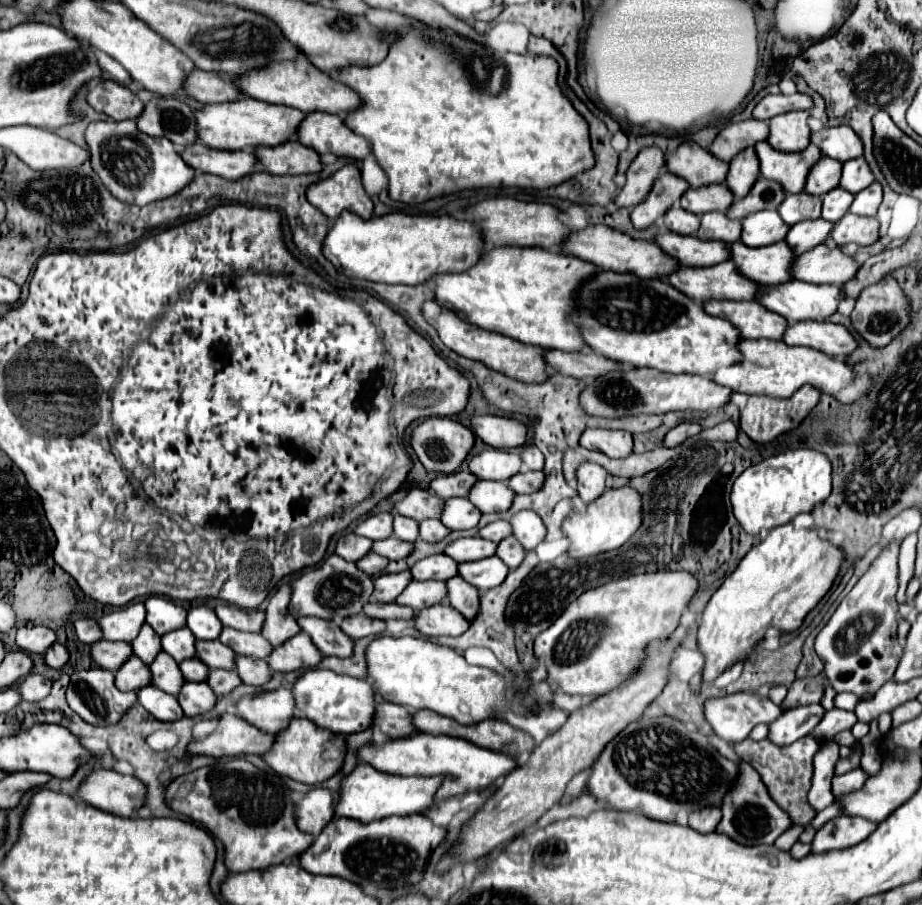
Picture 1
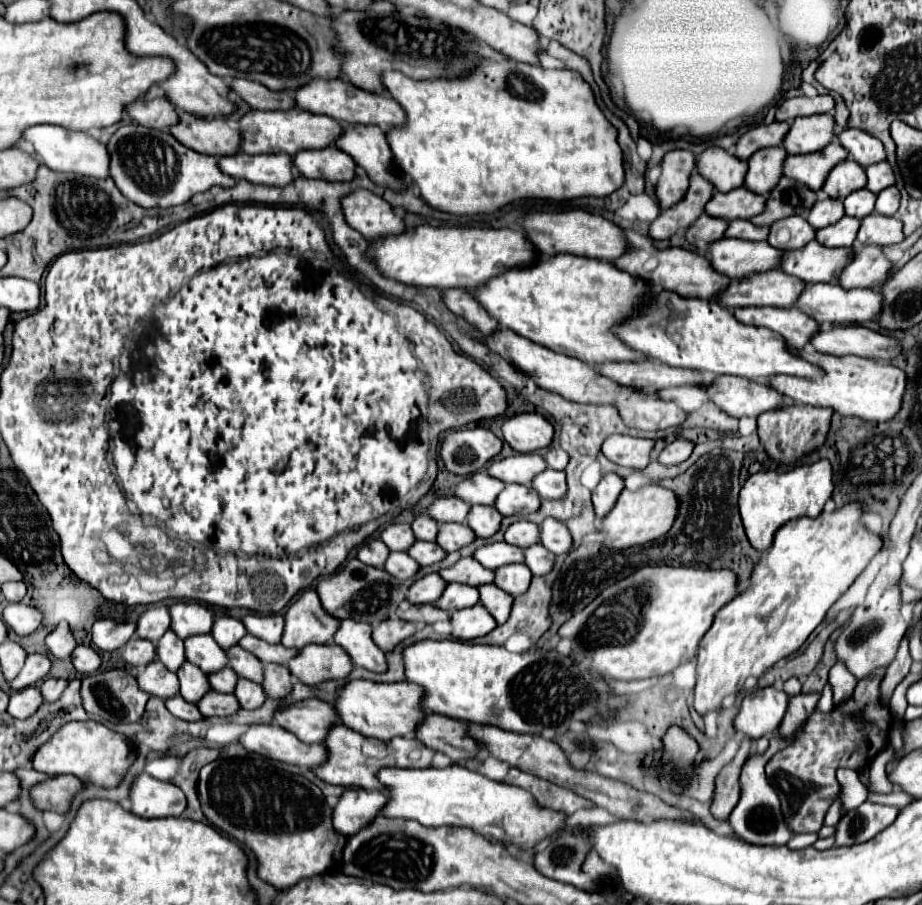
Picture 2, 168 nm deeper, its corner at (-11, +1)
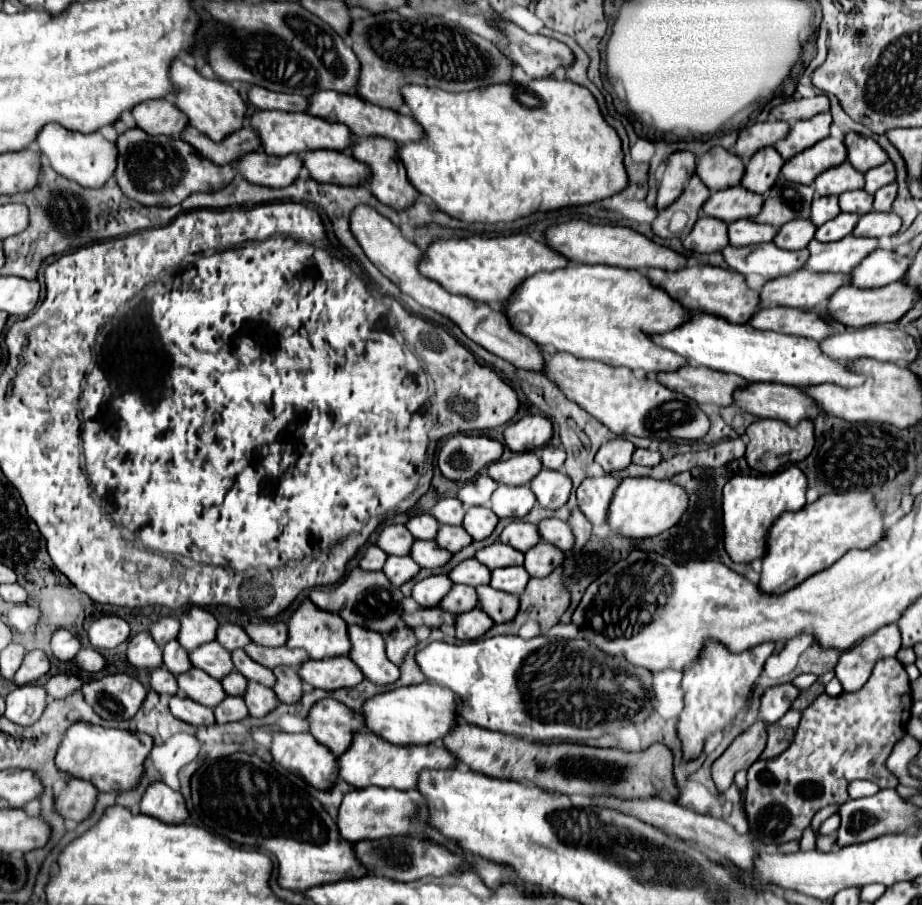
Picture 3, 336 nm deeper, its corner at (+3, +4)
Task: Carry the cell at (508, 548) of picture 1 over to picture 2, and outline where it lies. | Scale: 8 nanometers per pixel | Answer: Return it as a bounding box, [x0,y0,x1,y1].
[524,544,554,576]

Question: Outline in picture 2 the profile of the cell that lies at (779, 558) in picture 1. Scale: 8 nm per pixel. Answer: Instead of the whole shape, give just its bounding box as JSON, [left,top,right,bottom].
[694,504,882,716]

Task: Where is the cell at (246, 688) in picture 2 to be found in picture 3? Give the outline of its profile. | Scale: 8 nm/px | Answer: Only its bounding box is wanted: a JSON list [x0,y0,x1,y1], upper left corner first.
[244,683,280,719]

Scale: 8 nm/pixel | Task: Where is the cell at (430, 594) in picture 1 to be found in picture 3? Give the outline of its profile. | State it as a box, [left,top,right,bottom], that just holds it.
[440,585,478,613]

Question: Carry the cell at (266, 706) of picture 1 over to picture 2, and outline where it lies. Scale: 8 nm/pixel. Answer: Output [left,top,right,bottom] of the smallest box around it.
[272,698,338,744]

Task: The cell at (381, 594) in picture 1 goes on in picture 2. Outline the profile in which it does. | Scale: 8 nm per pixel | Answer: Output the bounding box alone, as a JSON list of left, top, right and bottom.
[406,574,446,604]

